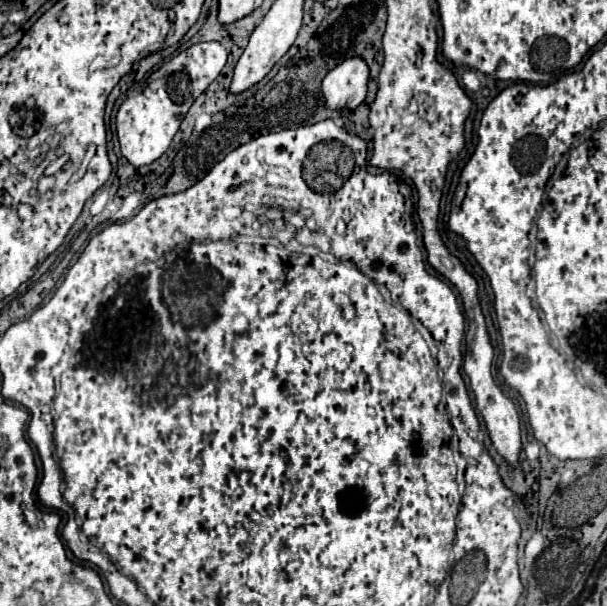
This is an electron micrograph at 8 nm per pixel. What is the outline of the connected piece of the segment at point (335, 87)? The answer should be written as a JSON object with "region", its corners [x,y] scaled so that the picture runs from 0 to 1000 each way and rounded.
{"region":[[[578,94],[549,111],[532,130],[532,157],[542,180],[585,180],[605,157],[608,111],[601,97]]]}

